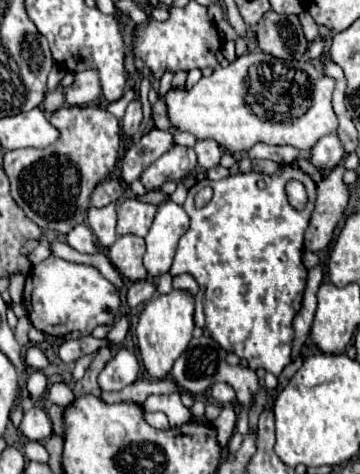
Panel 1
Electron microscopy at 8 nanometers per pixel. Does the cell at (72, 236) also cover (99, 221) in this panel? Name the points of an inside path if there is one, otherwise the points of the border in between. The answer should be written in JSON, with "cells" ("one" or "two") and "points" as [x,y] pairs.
{"cells":"two","points":[[86,222],[87,225],[92,229],[92,232],[95,236],[95,241],[97,241],[97,247],[99,247],[100,250]]}

